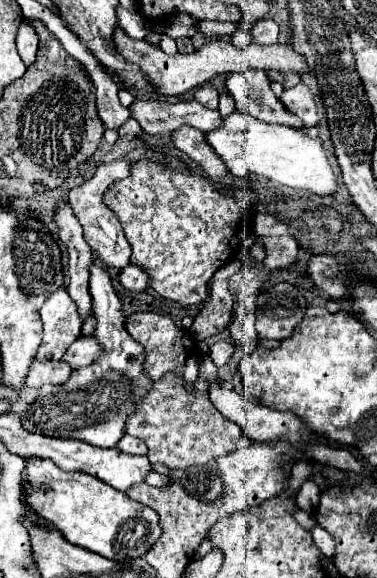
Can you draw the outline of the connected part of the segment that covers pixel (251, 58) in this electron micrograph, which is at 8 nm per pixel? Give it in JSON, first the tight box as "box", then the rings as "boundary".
{"box":[115,30,307,96],"boundary":[[[123,30],[115,32],[115,46],[117,50],[131,62],[139,64],[143,72],[147,72],[147,76],[153,80],[153,84],[159,88],[161,94],[165,96],[179,96],[185,94],[187,90],[205,84],[207,80],[211,80],[217,74],[231,74],[231,72],[243,72],[243,70],[277,70],[277,72],[297,72],[297,74],[305,74],[307,72],[307,62],[303,58],[303,54],[297,54],[291,38],[287,42],[275,42],[269,46],[251,42],[245,48],[237,48],[233,46],[233,42],[229,40],[221,40],[221,38],[211,38],[203,44],[203,48],[195,50],[193,54],[165,54],[159,46],[149,44],[147,40],[133,40],[129,38]]]}

